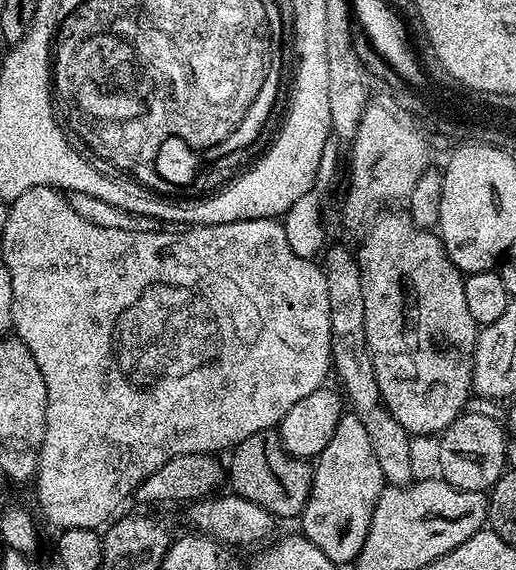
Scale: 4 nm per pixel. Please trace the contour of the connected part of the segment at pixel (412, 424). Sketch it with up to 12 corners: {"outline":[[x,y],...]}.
{"outline":[[369,227],[366,344],[382,402],[437,436],[472,398],[480,325],[433,230]]}

